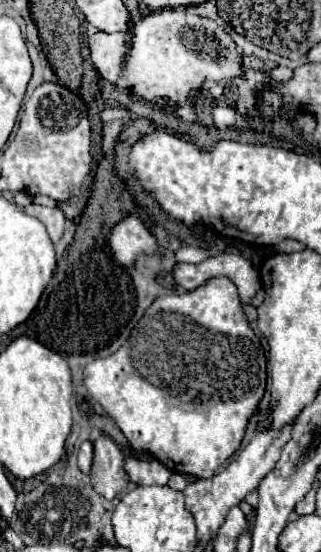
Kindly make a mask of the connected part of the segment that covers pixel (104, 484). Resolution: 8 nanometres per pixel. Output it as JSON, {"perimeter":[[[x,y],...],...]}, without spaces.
{"perimeter":[[[102,435],[94,443],[94,465],[92,465],[92,485],[94,489],[106,497],[114,499],[128,485],[128,475],[122,467],[124,453],[120,445],[114,443],[108,435]]]}

